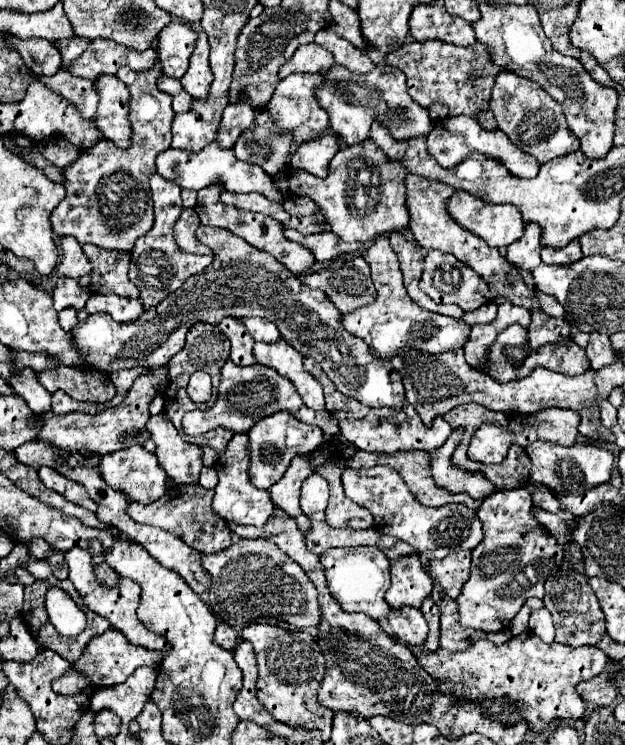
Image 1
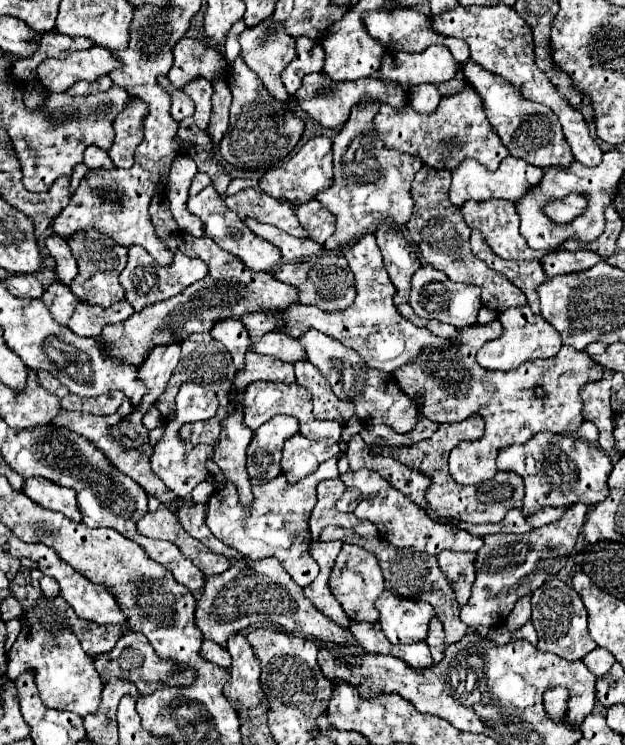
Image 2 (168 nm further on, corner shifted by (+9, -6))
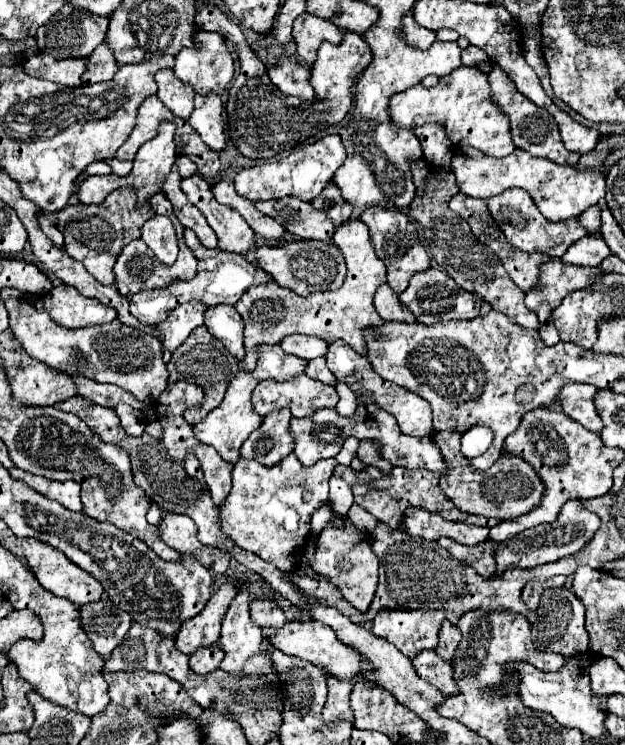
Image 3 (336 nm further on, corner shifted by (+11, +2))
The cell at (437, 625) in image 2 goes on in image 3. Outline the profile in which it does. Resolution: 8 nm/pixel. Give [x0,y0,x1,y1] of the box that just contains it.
[435,619,461,661]

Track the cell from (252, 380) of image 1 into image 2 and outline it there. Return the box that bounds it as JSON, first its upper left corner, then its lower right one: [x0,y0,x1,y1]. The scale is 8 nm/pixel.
[231,381,341,439]

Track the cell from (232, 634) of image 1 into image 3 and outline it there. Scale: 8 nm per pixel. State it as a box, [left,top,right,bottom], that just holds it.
[189,647,225,673]

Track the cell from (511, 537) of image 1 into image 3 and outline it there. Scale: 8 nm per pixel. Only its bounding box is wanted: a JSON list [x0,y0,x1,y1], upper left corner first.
[493,499,599,577]

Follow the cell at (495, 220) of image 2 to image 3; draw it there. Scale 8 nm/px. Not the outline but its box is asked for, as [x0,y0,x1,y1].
[485,189,585,257]

